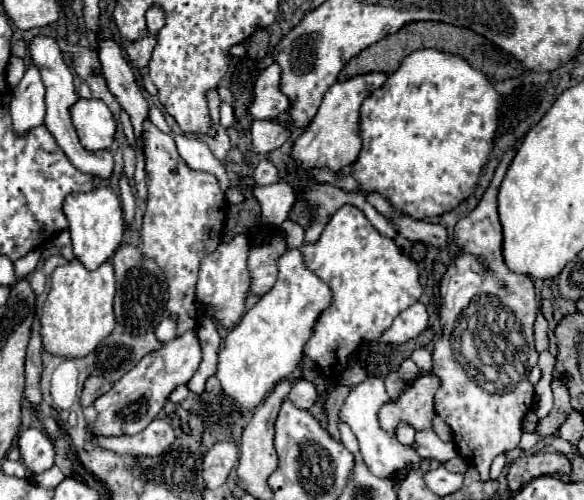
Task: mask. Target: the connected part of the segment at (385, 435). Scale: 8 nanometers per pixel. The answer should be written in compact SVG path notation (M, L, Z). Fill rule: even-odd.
M366 378L364 382L350 386L350 394L348 394L348 398L344 400L344 404L340 408L340 420L346 422L350 426L350 430L354 432L354 436L358 438L364 464L378 478L390 478L394 472L398 472L406 464L410 464L414 460L414 456L418 456L417 452L414 452L410 446L400 444L398 436L394 432L384 432L384 428L380 428L378 412L388 400L390 398L386 394L384 382L374 380L374 378Z

